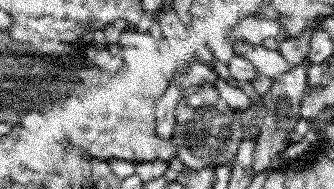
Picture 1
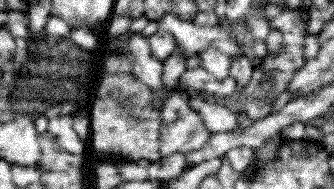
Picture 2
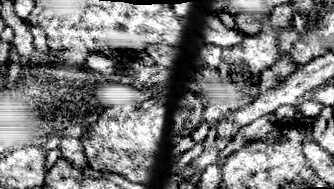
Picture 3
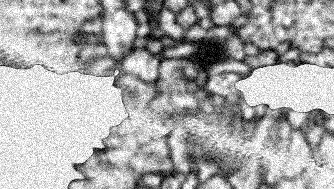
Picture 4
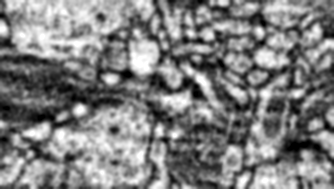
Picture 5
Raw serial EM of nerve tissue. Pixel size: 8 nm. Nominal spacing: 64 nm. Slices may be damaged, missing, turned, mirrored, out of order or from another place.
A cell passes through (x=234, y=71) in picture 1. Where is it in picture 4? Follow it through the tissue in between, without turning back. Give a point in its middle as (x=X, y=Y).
(x=226, y=85)

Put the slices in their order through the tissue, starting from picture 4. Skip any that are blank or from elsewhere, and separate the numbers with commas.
4, 5, 1, 3, 2

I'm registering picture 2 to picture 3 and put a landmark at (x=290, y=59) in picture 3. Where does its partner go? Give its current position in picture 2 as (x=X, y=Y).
(x=306, y=82)

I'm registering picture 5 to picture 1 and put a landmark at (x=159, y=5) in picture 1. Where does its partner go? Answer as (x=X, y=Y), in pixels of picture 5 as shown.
(x=167, y=17)

